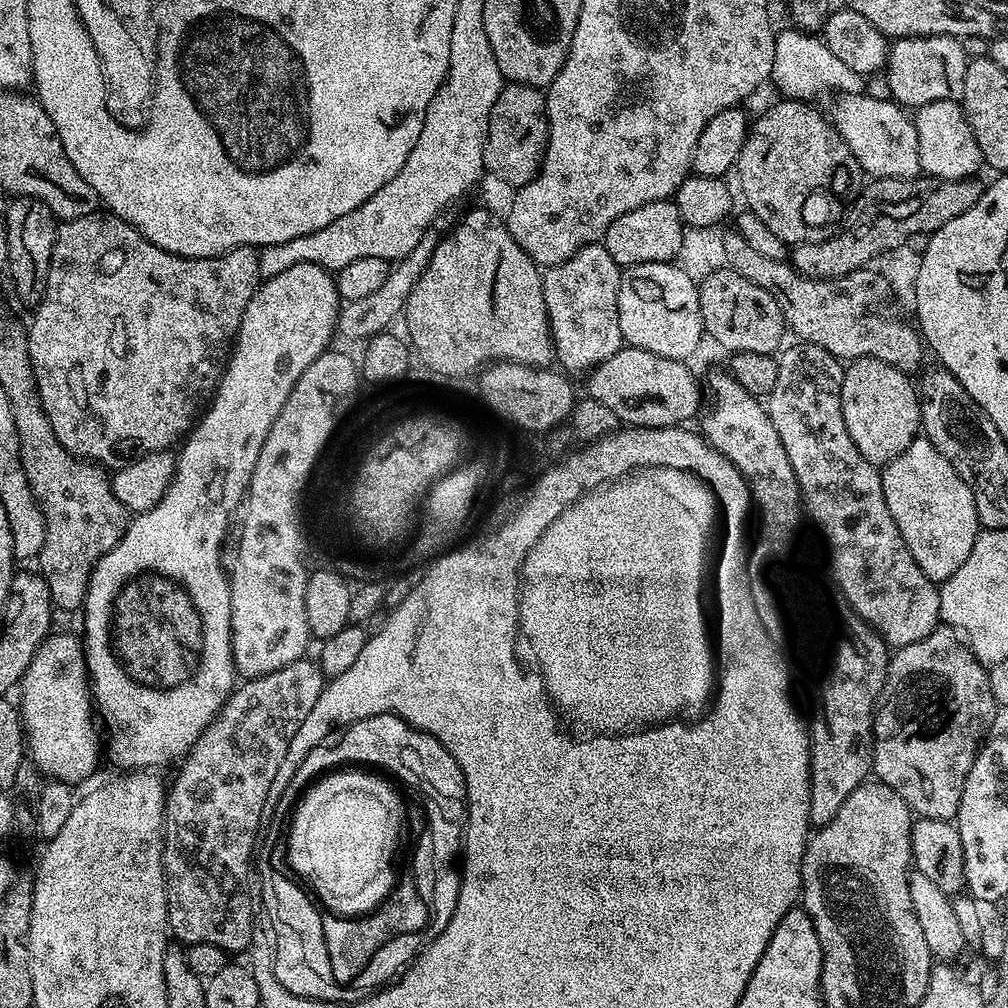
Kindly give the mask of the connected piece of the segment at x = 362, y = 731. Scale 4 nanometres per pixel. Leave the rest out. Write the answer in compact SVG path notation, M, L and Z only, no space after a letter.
M393 712L362 718L358 722L348 725L339 733L339 736L340 741L337 744L332 744L333 742L319 744L314 750L310 750L310 754L306 754L306 758L302 758L302 766L298 766L298 770L294 770L294 778L290 778L282 798L278 798L276 803L277 813L291 813L294 802L300 800L302 793L313 781L339 769L341 766L377 764L378 767L385 768L385 773L398 778L396 762L400 762L400 752L406 748L406 742L402 744L400 738L412 738L410 744L416 744L416 746L418 746L418 742L424 742L424 750L440 750L440 762L446 762L446 766L448 766L448 760L452 756L446 750L446 746L442 746L442 742L438 742L430 734L420 731L419 728L413 728L401 716L395 716Z

